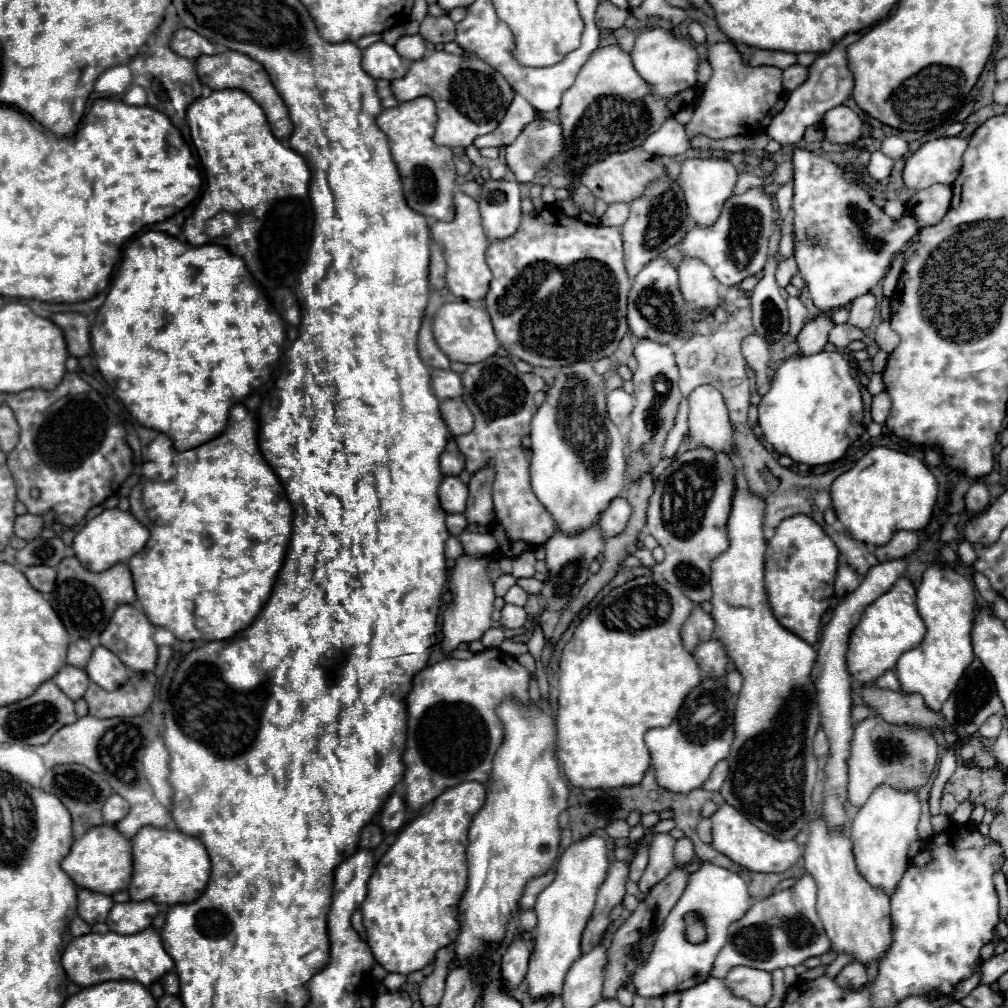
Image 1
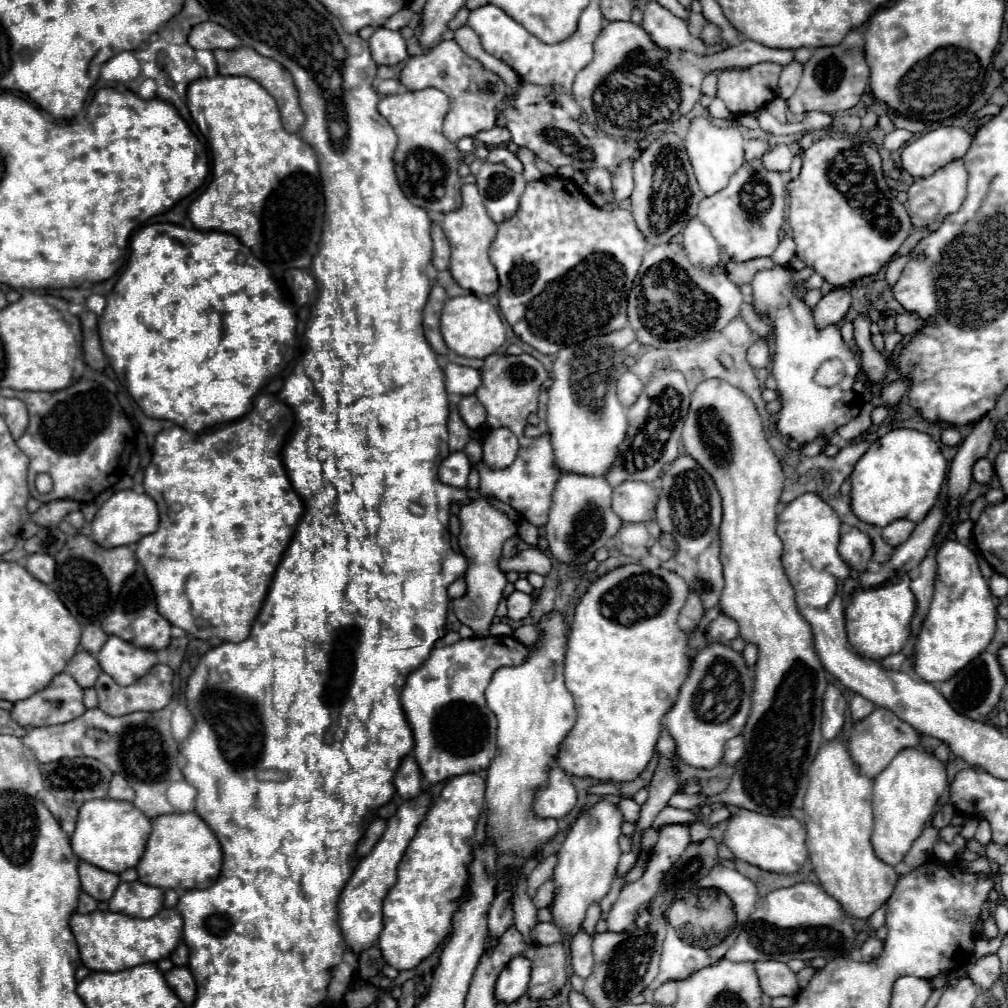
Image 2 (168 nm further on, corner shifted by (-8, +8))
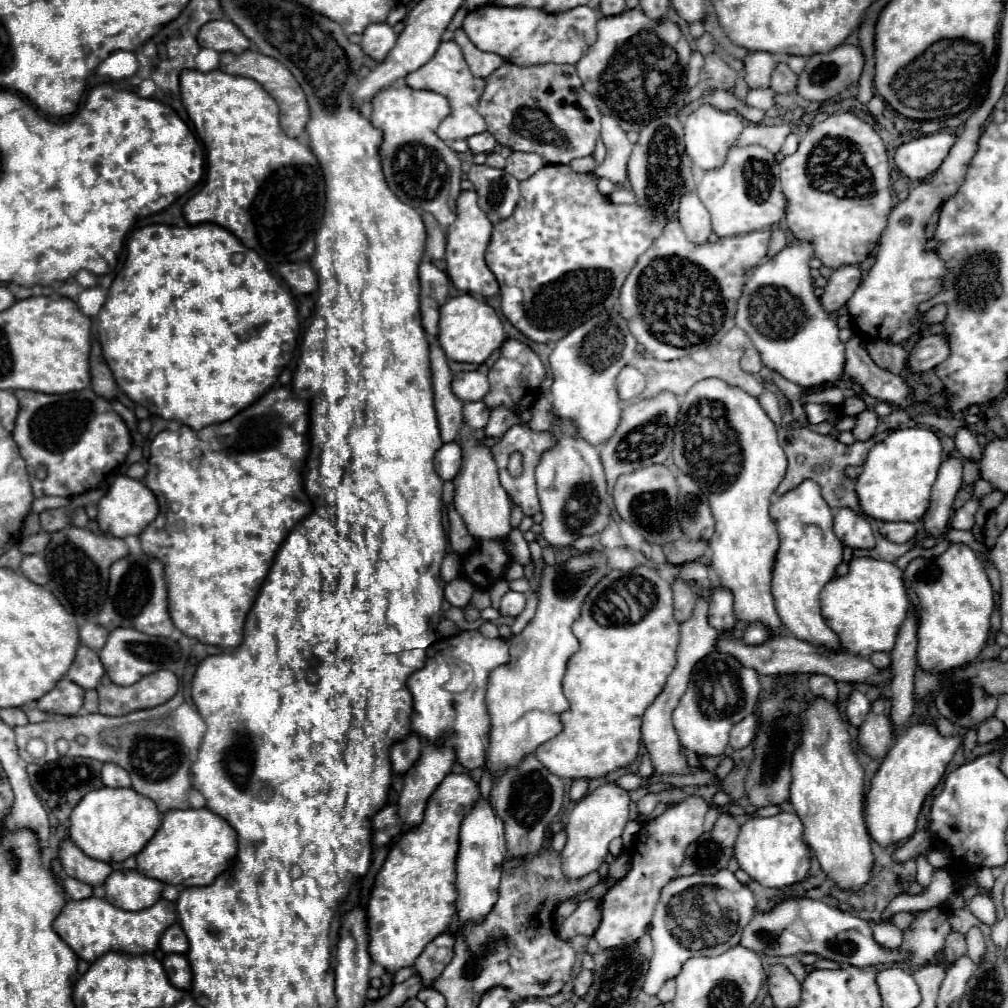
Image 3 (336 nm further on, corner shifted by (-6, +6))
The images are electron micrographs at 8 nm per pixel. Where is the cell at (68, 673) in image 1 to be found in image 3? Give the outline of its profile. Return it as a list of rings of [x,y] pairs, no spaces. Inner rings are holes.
[[[79,646],[77,656],[67,672],[67,678],[73,680],[75,684],[79,684],[81,688],[89,690],[89,688],[95,688],[99,684],[103,674],[105,674],[105,670],[101,666],[97,652],[89,650],[87,646]]]

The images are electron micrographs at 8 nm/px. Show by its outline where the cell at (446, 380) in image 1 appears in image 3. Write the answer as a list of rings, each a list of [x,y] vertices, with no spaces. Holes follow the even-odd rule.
[[[457,372],[451,382],[453,394],[463,402],[483,400],[483,396],[489,392],[487,376],[481,372]]]

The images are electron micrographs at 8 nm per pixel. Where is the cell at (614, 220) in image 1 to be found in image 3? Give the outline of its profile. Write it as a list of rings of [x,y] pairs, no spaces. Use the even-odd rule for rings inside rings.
[[[611,116],[601,118],[601,138],[607,146],[607,158],[601,166],[595,168],[597,176],[609,178],[613,184],[623,184],[627,180],[627,162],[631,156],[631,142],[627,140],[627,134],[621,130],[619,122]]]

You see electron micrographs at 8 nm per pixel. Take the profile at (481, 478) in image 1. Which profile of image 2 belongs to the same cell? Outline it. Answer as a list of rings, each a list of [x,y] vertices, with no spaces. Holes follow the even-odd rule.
[[[493,428],[483,438],[483,460],[491,468],[507,468],[519,450],[519,442],[509,428]]]

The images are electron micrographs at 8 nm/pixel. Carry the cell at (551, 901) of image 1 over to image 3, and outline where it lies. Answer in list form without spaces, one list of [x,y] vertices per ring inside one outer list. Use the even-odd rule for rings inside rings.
[[[603,784],[595,792],[589,792],[579,800],[569,816],[565,826],[567,844],[561,852],[561,868],[565,878],[577,880],[591,872],[597,872],[609,854],[609,842],[615,836],[623,834],[623,828],[629,820],[629,794],[615,784]]]

